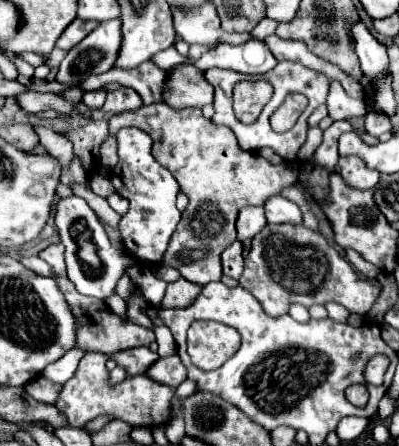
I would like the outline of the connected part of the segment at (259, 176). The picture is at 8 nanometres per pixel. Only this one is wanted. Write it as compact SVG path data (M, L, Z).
M154 103L154 105L140 107L136 113L122 113L122 115L112 115L110 117L110 135L108 135L108 139L100 147L102 167L112 169L117 165L119 157L115 137L120 127L126 127L126 125L138 127L138 129L146 131L152 137L152 141L154 141L152 143L154 159L160 165L164 165L174 175L174 179L180 185L180 191L186 193L188 199L190 199L190 205L186 207L186 211L184 211L184 215L182 215L182 219L180 219L180 223L176 227L176 233L170 239L168 249L166 249L166 253L162 257L162 265L176 267L186 281L196 283L200 287L208 285L210 281L220 281L222 279L222 261L220 261L220 255L222 255L222 251L228 245L232 245L236 241L234 221L236 221L238 211L242 207L246 207L246 205L264 205L264 201L268 197L278 195L284 187L296 183L296 163L294 163L292 169L290 169L288 163L270 165L258 153L242 151L236 145L234 131L228 129L228 127L212 125L208 119L202 117L200 109L182 109L182 111L176 111L176 109L168 109L168 105Z

